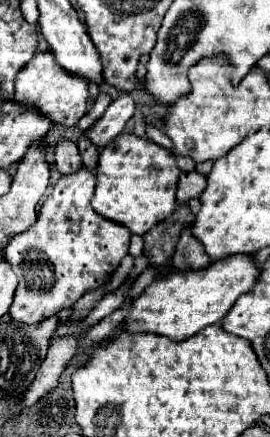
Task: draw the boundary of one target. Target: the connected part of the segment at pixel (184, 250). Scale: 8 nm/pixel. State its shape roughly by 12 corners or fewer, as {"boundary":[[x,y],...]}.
{"boundary":[[193,227],[181,233],[173,255],[179,271],[203,269],[211,261]]}

